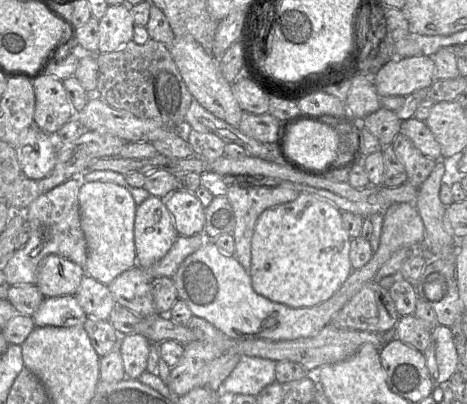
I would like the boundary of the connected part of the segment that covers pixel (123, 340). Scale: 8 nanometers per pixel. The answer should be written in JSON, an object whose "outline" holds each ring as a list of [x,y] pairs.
{"outline":[[[143,335],[121,336],[118,349],[126,378],[138,379],[146,371],[151,344]]]}

